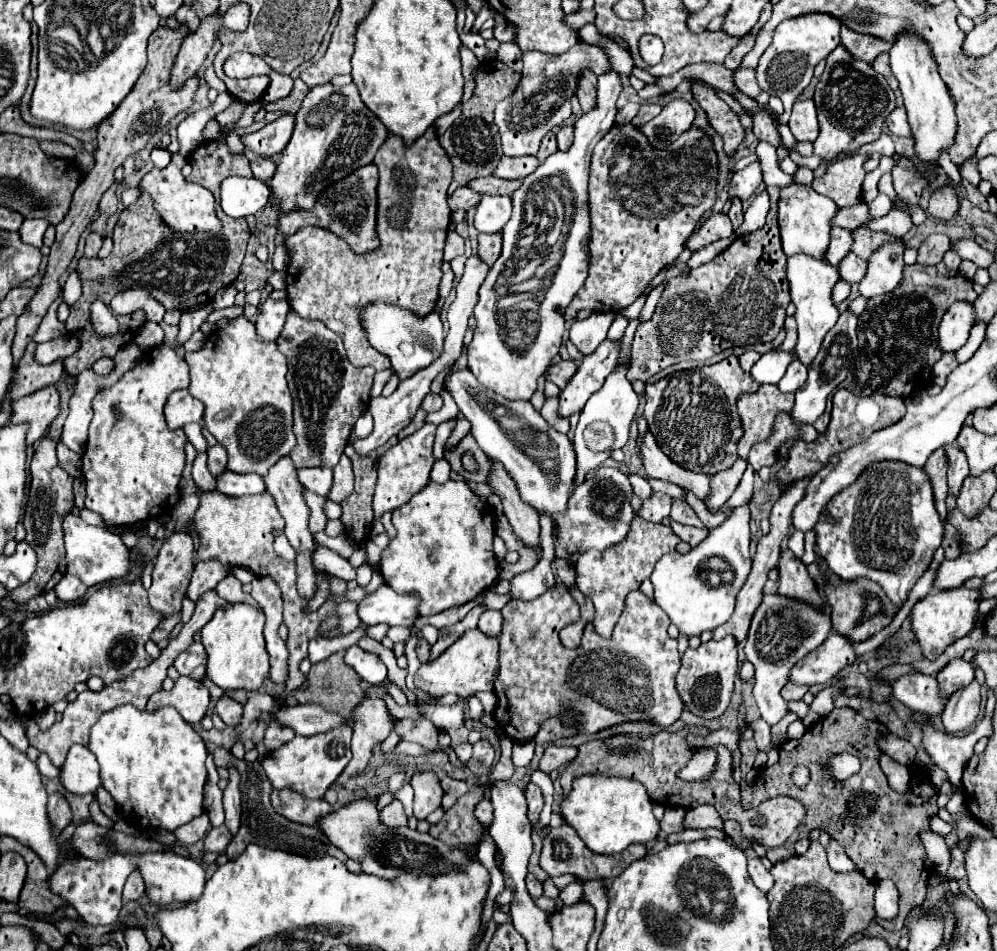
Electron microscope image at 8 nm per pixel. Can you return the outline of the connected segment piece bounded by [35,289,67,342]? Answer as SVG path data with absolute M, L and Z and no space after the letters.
M61 289L61 294L57 302L53 302L49 306L48 312L45 314L45 318L43 318L37 334L35 334L35 342L47 342L47 340L53 340L53 338L59 338L59 336L65 336L67 334L65 332L65 322L59 322L57 320L57 308L62 302L62 297L63 289Z

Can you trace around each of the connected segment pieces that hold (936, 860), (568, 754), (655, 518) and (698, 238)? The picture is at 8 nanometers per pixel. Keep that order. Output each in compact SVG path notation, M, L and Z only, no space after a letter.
M925 830L921 832L921 842L925 844L925 850L929 854L929 860L937 866L937 868L947 868L951 864L951 856L949 856L949 846L945 844L945 838L933 830Z
M551 744L551 746L545 748L545 754L543 754L541 762L539 762L539 768L543 772L553 772L559 766L569 764L575 756L577 756L575 746L555 746L555 744Z
M655 492L651 496L651 500L643 502L643 508L641 508L639 516L645 518L645 520L649 520L649 522L663 522L665 518L669 518L671 502L673 502L671 496L663 494L663 492Z
M717 212L715 216L709 216L707 222L705 222L695 234L691 234L691 238L687 240L685 248L699 250L699 248L709 246L709 244L715 242L715 240L729 238L731 234L733 234L733 228L731 228L729 216L723 214L723 212Z

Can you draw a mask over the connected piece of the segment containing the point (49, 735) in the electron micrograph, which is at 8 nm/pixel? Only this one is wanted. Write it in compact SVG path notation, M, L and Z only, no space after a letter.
M213 590L213 592L205 592L205 596L201 596L201 600L197 600L197 606L195 606L195 612L193 612L191 620L183 626L183 630L179 632L177 638L171 638L171 640L169 640L169 646L161 652L161 656L159 656L157 660L153 660L147 668L133 672L133 674L127 676L125 680L117 680L117 682L113 682L113 684L103 686L101 692L85 690L85 692L77 694L77 698L65 708L63 718L57 720L47 732L41 732L41 730L37 728L37 724L29 722L29 726L27 726L29 744L35 746L39 752L47 752L49 758L51 758L51 762L53 762L57 768L61 768L61 764L65 762L65 756L67 756L69 748L71 748L75 742L77 742L77 744L87 744L87 742L89 742L89 730L91 730L91 726L99 720L99 716L101 716L103 712L109 712L109 710L113 710L113 708L117 708L117 706L121 706L121 704L133 704L135 708L145 710L145 704L147 704L147 700L151 698L151 694L155 694L157 690L161 690L161 684L163 684L163 680L167 678L167 668L175 662L177 654L183 652L185 648L189 648L189 644L193 642L193 634L195 634L197 630L201 630L201 628L213 618L213 612L217 612L217 608L225 608L225 606L231 606L231 602L223 600L215 590Z

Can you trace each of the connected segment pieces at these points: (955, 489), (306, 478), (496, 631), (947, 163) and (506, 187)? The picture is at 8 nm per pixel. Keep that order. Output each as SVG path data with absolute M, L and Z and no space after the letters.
M947 444L945 454L947 454L947 462L949 462L949 472L947 472L949 492L953 492L957 496L965 476L969 474L969 464L965 460L965 452L961 452L961 448L957 448L957 444Z
M301 468L299 470L299 482L319 494L319 496L327 496L331 490L331 480L333 480L333 472L329 468Z
M485 610L479 618L479 630L489 634L489 636L499 636L501 634L501 612L497 610Z
M943 152L938 163L944 172L956 183L961 196L965 198L966 191L962 184L962 177L958 171L958 168L951 161L949 153Z
M487 176L481 180L473 180L473 184L467 184L467 188L475 188L475 192L479 192L481 196L489 194L513 194L517 188L521 186L521 180L501 180L497 176Z

